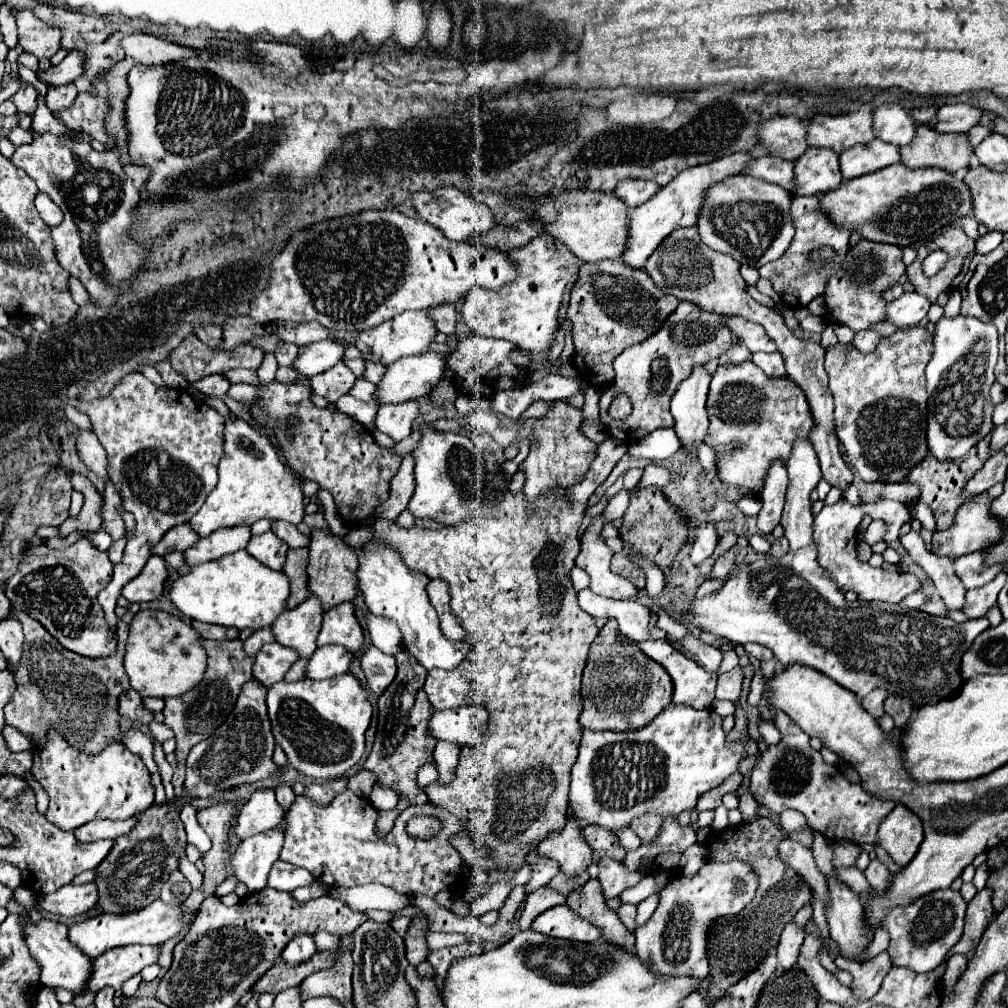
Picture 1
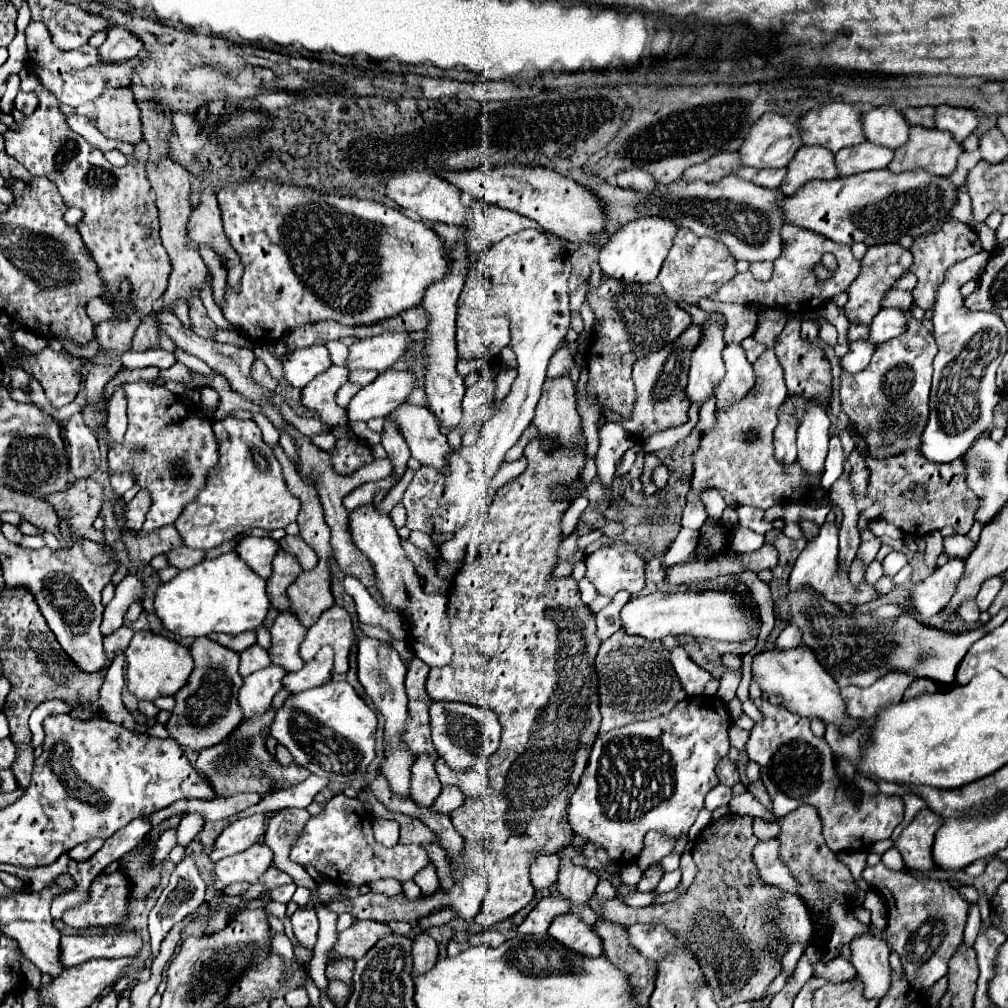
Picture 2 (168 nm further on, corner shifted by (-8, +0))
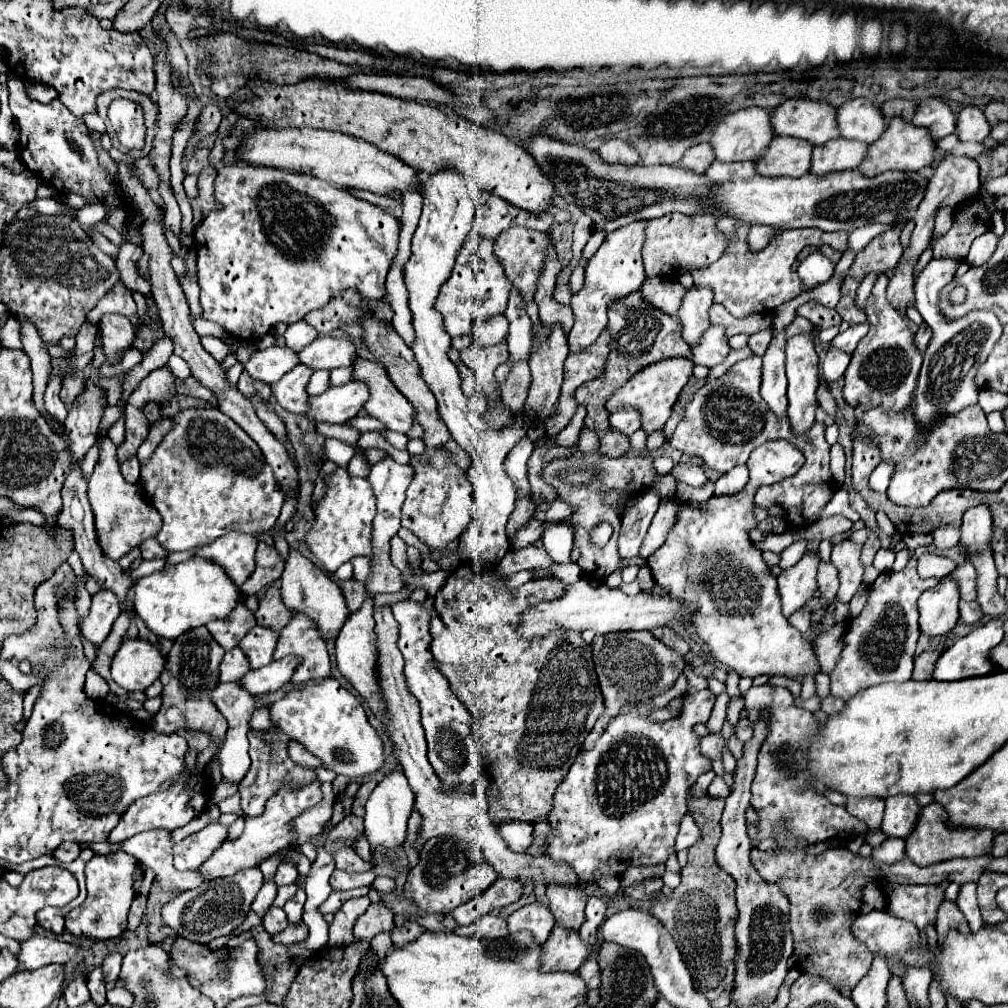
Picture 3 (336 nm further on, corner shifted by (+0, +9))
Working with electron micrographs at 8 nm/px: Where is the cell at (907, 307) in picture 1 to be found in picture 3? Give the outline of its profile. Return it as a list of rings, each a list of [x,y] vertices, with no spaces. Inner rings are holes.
[[[869,322],[851,326],[851,328],[847,328],[845,332],[839,332],[839,334],[829,342],[829,346],[835,348],[835,350],[853,354],[853,350],[857,348],[857,342],[859,342],[867,332],[869,332]]]

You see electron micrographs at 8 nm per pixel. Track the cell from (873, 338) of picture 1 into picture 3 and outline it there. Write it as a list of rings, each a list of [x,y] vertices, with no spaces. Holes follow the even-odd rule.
[[[829,350],[827,352],[827,358],[821,364],[821,380],[825,382],[827,388],[845,374],[845,368],[849,366],[849,360],[851,360],[851,356],[845,354],[845,352],[839,352],[839,350]]]

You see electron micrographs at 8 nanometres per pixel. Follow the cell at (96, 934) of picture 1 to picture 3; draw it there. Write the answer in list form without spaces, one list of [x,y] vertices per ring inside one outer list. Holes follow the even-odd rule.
[[[33,936],[21,942],[17,956],[17,970],[35,970],[49,964],[65,964],[75,960],[77,948],[73,944],[61,942],[55,936]]]

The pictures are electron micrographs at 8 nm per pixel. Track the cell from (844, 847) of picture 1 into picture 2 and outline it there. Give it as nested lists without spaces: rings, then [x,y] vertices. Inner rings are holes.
[[[883,863],[863,869],[863,879],[879,891],[887,907],[887,943],[899,953],[909,983],[915,989],[929,989],[937,979],[947,975],[949,959],[963,941],[963,929],[971,903],[959,895],[947,881],[917,879],[903,871],[893,871]]]

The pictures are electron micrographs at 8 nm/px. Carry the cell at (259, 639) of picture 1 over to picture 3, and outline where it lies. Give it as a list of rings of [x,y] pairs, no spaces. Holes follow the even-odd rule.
[[[233,648],[225,652],[221,664],[219,664],[219,682],[237,682],[243,678],[243,674],[249,670],[247,658],[239,648]]]

